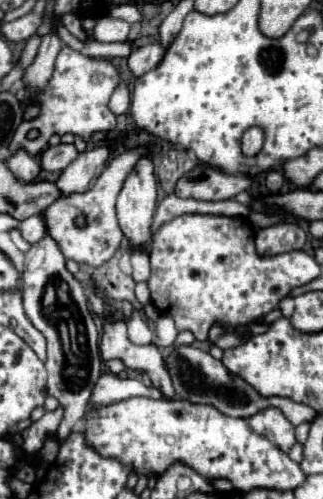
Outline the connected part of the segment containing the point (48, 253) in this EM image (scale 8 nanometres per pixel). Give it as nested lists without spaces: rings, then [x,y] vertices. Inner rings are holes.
[[[45,234],[39,242],[31,244],[21,276],[25,314],[31,320],[31,324],[47,338],[47,394],[55,396],[59,404],[65,408],[63,422],[57,428],[59,440],[65,440],[67,432],[71,432],[71,428],[89,410],[89,398],[93,386],[101,376],[103,364],[99,354],[99,332],[87,308],[85,288],[67,270],[65,262],[67,258],[59,250],[57,242],[49,234]],[[51,294],[55,300],[51,300]]]

